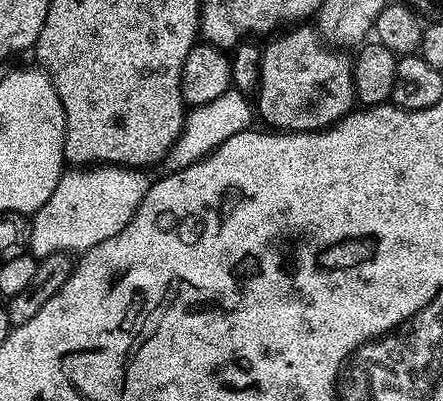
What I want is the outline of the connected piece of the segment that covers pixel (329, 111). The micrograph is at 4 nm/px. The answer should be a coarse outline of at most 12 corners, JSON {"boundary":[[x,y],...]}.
{"boundary":[[307,24],[261,50],[258,117],[325,130],[356,105],[351,62]]}

